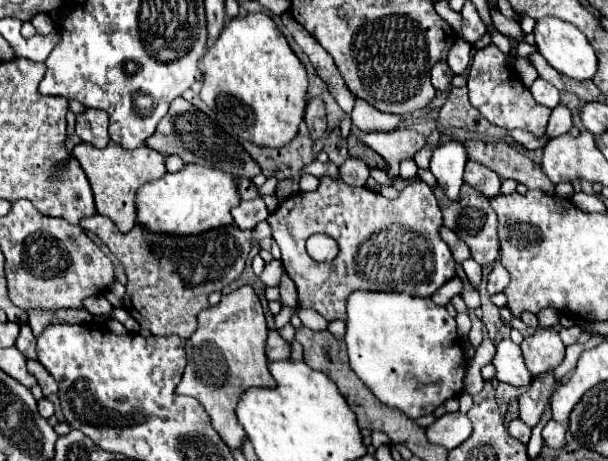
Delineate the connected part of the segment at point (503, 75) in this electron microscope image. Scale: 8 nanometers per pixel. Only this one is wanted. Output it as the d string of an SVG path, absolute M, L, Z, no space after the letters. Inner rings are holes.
M490 44L474 54L470 74L468 74L468 90L470 90L470 104L494 126L502 128L522 128L542 138L546 134L546 124L550 118L550 108L538 104L530 90L522 86L522 82L512 74L506 66L506 56L500 52L498 46Z

